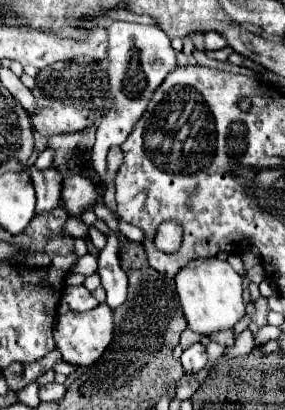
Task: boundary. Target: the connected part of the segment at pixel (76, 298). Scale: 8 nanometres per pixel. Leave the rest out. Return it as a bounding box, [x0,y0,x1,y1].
[63,286,99,312]

